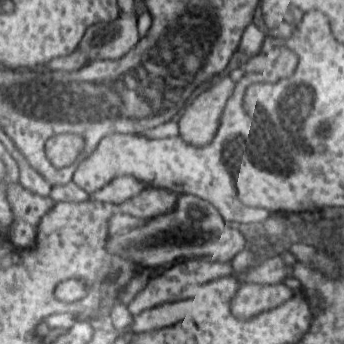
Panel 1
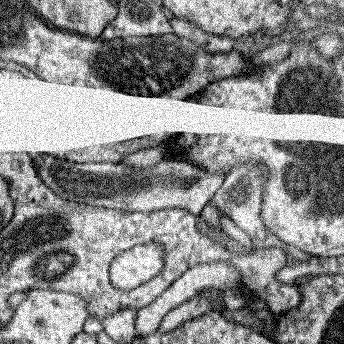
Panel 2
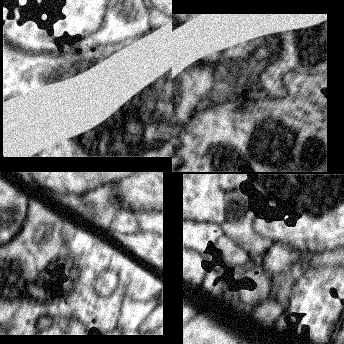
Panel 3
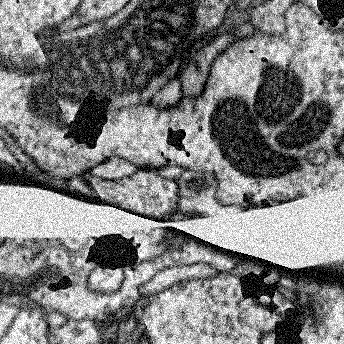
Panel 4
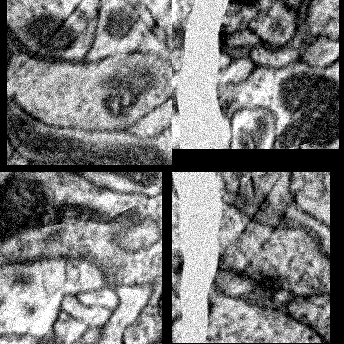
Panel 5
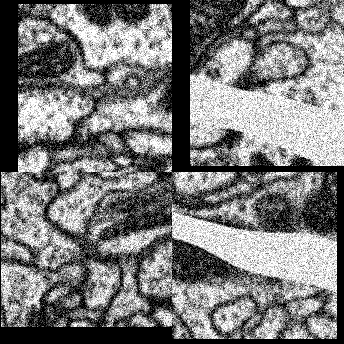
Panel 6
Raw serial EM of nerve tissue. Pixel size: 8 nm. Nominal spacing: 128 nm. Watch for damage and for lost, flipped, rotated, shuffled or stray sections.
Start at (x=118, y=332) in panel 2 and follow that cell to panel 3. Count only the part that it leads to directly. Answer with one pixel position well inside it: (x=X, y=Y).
(x=132, y=318)

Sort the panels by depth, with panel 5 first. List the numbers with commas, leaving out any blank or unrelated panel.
5, 2, 3, 4, 1, 6

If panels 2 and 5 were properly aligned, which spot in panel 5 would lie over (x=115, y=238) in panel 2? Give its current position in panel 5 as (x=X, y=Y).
(x=77, y=214)

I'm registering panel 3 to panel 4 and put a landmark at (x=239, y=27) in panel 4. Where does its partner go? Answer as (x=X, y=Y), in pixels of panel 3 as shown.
(x=234, y=86)

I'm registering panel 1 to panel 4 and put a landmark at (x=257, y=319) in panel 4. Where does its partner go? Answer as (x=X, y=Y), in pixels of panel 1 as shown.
(x=257, y=316)

